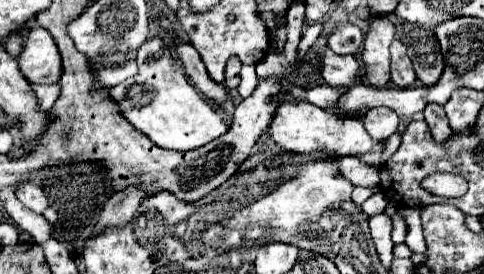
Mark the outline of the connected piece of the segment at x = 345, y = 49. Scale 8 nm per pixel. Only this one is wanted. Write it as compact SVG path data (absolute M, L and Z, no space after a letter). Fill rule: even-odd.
M338 24L338 28L328 38L330 50L340 56L356 54L362 48L362 44L364 44L364 34L354 24Z

